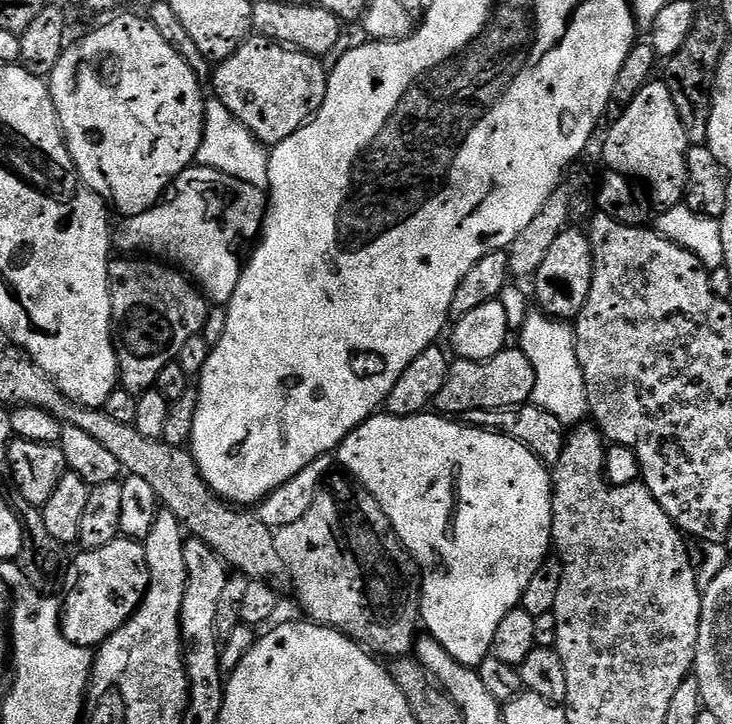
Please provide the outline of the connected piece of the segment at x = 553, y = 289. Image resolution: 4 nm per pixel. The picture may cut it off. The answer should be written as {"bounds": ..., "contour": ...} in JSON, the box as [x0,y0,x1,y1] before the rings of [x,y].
{"bounds":[534,226,593,320],"contour":[[[574,226],[565,228],[554,240],[552,247],[542,261],[534,275],[534,298],[539,302],[539,309],[552,319],[572,320],[579,316],[582,306],[590,294],[590,286],[593,285],[593,250],[592,241],[588,239],[587,233],[583,229],[576,229]]]}

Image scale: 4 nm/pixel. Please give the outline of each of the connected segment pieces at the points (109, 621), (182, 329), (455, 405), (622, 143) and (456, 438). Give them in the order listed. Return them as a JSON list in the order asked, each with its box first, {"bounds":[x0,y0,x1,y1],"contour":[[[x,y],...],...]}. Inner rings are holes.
[{"bounds":[60,538,150,649],"contour":[[[117,538],[110,546],[77,551],[66,573],[60,629],[74,646],[95,649],[135,614],[150,586],[146,550],[139,539]]]},{"bounds":[108,258,210,394],"contour":[[[152,258],[132,259],[136,260],[113,259],[108,266],[108,281],[112,287],[118,380],[129,392],[139,394],[155,385],[162,366],[173,363],[192,336],[205,331],[210,304],[183,271]]]},{"bounds":[434,346,534,418],"contour":[[[518,346],[504,348],[494,358],[485,360],[453,359],[449,363],[449,373],[438,391],[434,401],[437,413],[447,414],[452,418],[463,417],[466,412],[474,410],[511,410],[527,404],[534,394],[534,366],[530,366],[530,358]]]},{"bounds":[604,78,690,205],"contour":[[[656,78],[642,86],[634,102],[630,102],[622,115],[615,117],[611,123],[604,136],[607,167],[633,182],[644,183],[652,191],[650,200],[653,205],[679,205],[685,199],[688,186],[690,145],[682,118],[678,118],[678,106],[674,106],[674,98],[670,98],[668,85],[663,79]]]},{"bounds":[338,414,553,669],"contour":[[[377,414],[370,417],[340,443],[338,464],[339,467],[341,464],[348,471],[345,473],[351,479],[362,485],[376,499],[378,506],[382,506],[386,518],[390,518],[396,536],[408,551],[408,555],[418,565],[418,572],[422,577],[420,618],[427,635],[435,637],[452,658],[462,662],[462,666],[479,669],[482,661],[492,651],[494,633],[502,623],[502,618],[506,618],[510,610],[520,607],[520,599],[526,594],[526,586],[530,586],[530,578],[534,578],[534,574],[538,574],[538,566],[542,566],[545,560],[549,559],[550,549],[553,547],[552,477],[549,469],[530,449],[522,446],[522,442],[511,440],[509,436],[501,436],[496,430],[485,430],[463,422],[453,422],[440,414],[428,415],[396,417],[389,414]]]}]

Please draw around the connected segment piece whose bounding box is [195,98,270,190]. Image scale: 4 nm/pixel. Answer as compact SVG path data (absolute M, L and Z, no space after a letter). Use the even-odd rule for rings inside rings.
M212 98L204 106L204 133L202 142L198 146L198 154L195 163L202 168L213 168L230 178L238 178L250 186L264 190L268 187L268 175L270 166L268 165L269 149L254 135L222 102Z

